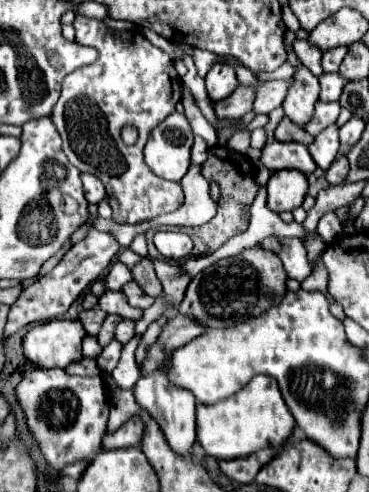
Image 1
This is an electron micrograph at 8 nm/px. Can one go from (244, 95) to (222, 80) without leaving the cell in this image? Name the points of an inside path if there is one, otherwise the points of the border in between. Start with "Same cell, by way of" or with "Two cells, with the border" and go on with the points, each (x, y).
Two cells, with the border (213, 103), (221, 102), (222, 100), (224, 100), (224, 98), (228, 98), (228, 96), (231, 96), (239, 83)

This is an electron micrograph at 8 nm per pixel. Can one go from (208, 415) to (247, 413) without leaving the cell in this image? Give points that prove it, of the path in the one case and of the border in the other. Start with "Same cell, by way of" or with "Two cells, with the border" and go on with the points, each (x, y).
Same cell, by way of (243, 411)

